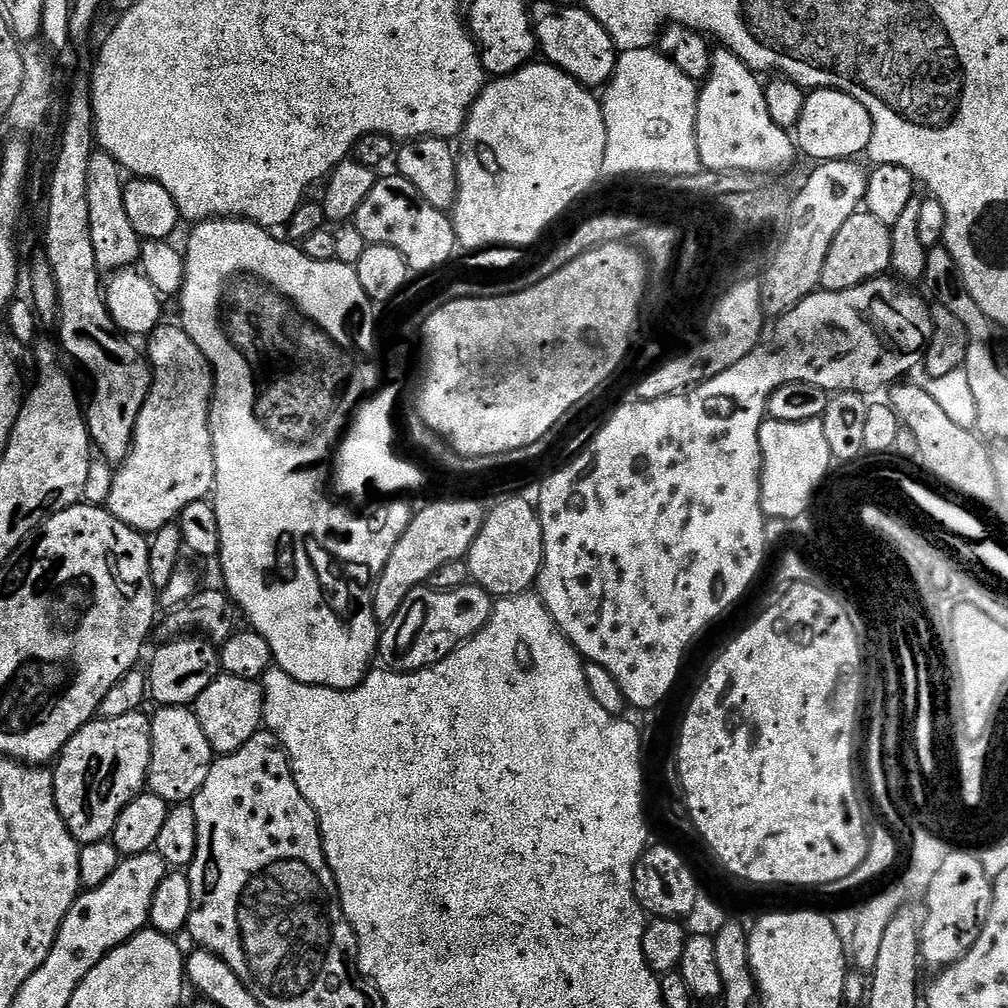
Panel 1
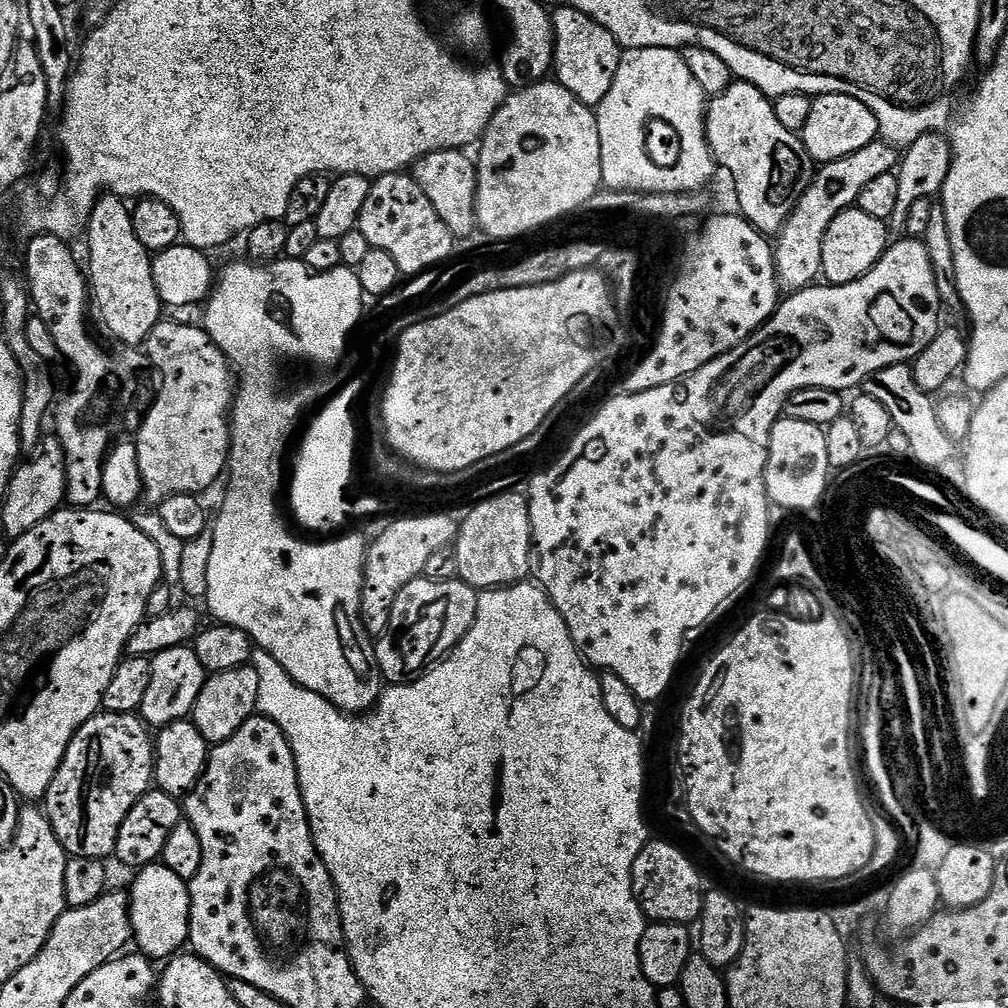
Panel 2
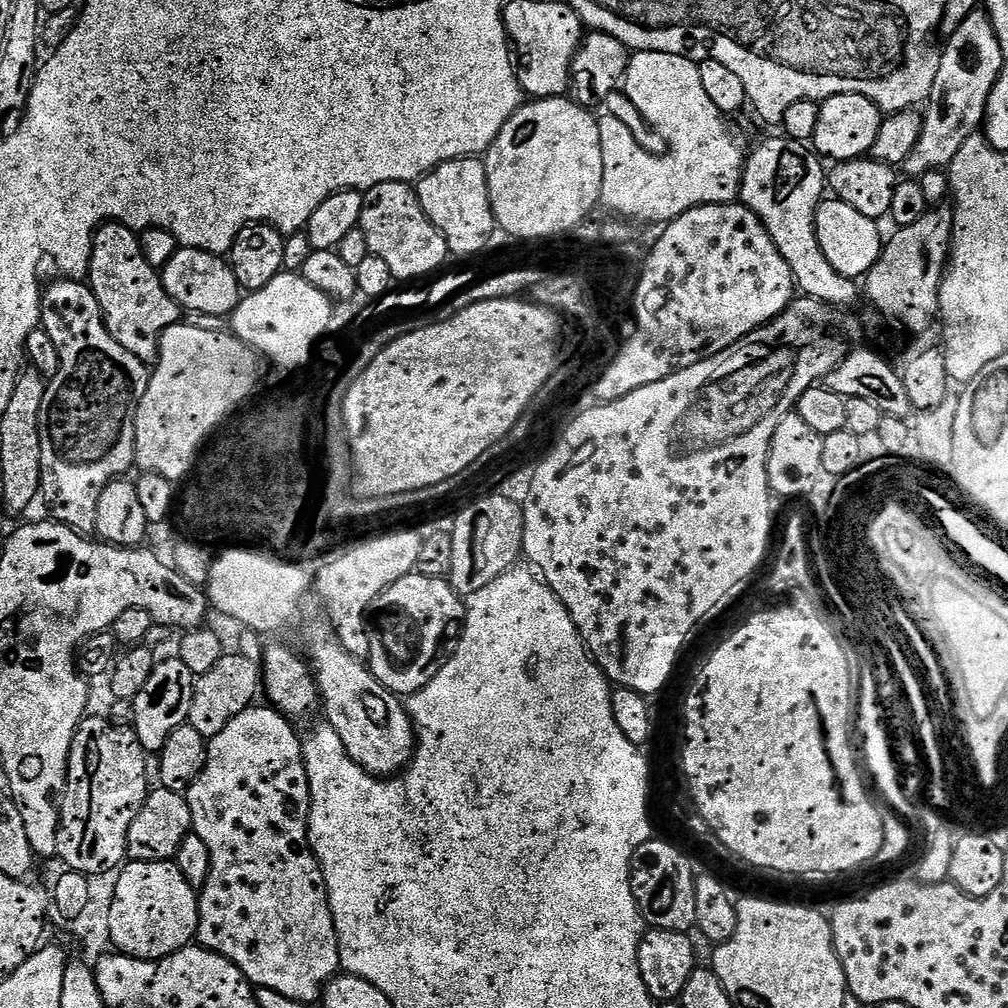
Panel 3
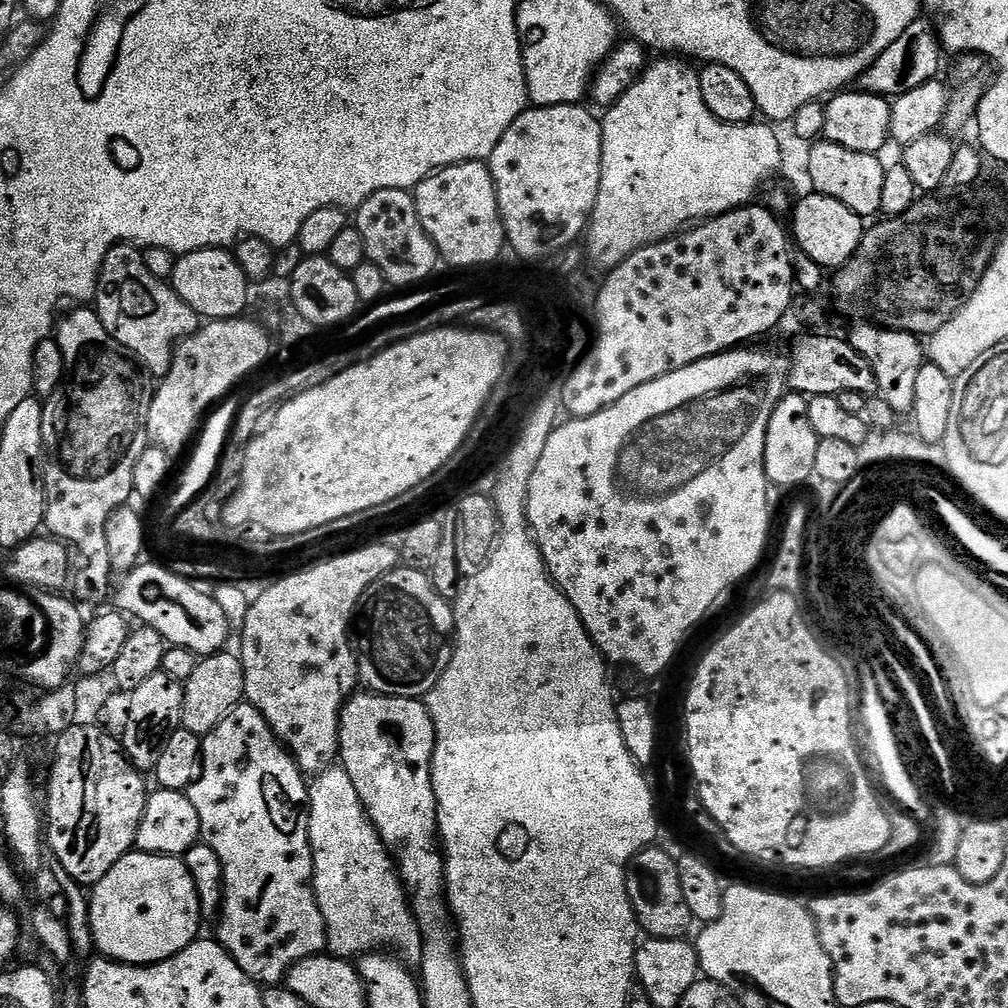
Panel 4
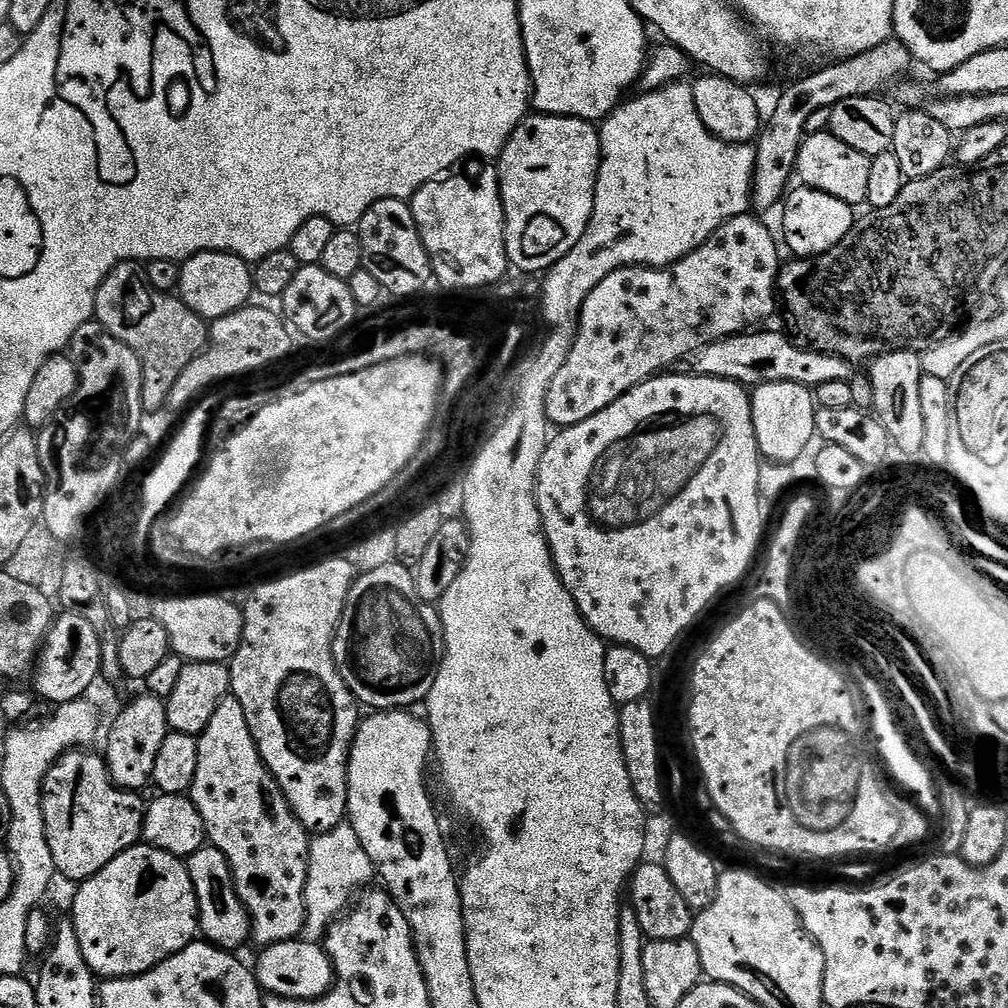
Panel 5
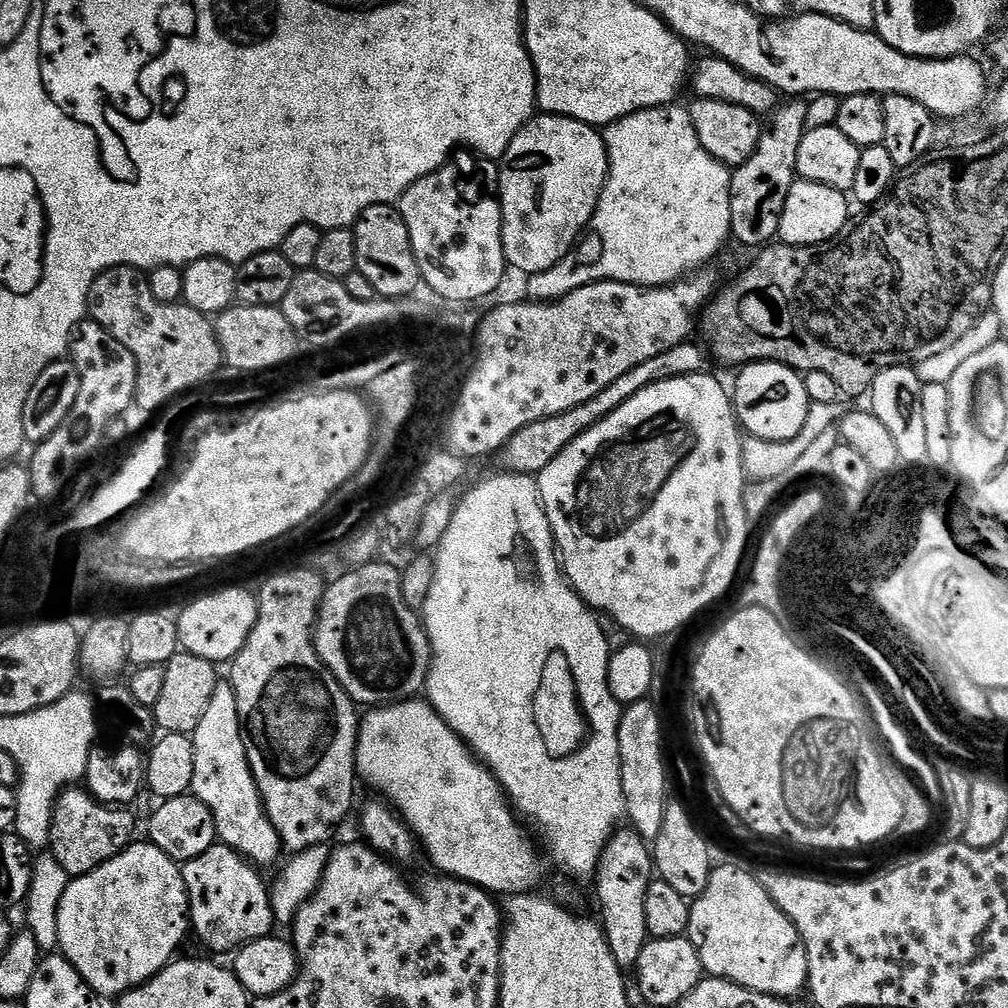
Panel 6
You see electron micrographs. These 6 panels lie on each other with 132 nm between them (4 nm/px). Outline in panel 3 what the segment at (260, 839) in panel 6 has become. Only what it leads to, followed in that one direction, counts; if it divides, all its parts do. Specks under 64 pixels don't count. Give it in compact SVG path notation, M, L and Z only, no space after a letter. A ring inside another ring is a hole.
M253 706L242 710L234 722L228 723L222 734L208 740L208 760L199 778L187 790L188 805L192 815L192 832L202 842L206 842L206 850L210 850L210 874L203 888L198 892L200 921L196 927L196 940L199 947L208 948L219 956L224 956L248 979L248 983L256 988L269 988L286 998L294 998L302 1006L308 1006L321 999L324 985L337 975L342 968L342 953L338 950L338 934L334 930L334 918L328 901L328 891L324 885L324 875L312 848L308 845L308 811L312 805L312 795L308 785L308 775L304 765L304 745L301 737L296 737L293 721L276 711L271 706Z

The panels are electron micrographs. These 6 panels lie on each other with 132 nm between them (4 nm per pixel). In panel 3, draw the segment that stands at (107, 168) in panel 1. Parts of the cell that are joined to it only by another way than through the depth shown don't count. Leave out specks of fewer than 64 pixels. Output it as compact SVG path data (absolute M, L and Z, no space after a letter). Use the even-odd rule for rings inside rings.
M109 222L96 230L87 283L104 315L104 325L118 346L126 346L134 358L155 365L160 359L160 339L171 324L181 323L180 305L166 294L161 273L142 254L137 233L119 222Z

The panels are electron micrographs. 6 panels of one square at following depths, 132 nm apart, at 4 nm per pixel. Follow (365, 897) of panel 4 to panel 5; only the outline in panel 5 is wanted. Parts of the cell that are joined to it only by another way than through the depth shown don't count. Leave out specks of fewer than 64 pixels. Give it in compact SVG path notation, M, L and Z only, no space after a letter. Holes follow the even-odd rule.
M345 822L329 832L319 833L308 845L304 891L305 925L312 925L315 919L320 930L327 929L353 903L352 888L367 889L371 880L374 880L372 863L370 858L366 858L366 850L362 850L362 842L358 842L358 834L354 834L351 824Z

